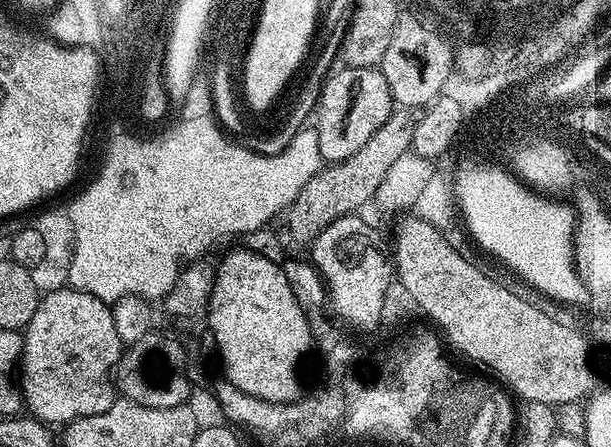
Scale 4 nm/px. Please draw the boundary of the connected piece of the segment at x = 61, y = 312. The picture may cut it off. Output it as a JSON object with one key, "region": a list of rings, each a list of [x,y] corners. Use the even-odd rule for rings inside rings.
{"region":[[[63,285],[59,291],[50,291],[38,300],[32,321],[21,332],[22,358],[20,360],[20,390],[25,410],[47,425],[65,425],[80,417],[92,417],[112,409],[116,398],[116,384],[112,378],[118,359],[124,350],[116,333],[111,308],[103,299],[87,291]]]}

